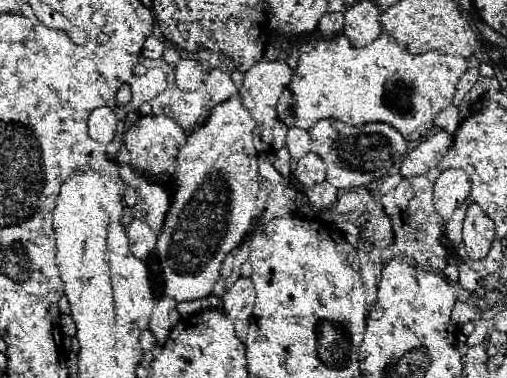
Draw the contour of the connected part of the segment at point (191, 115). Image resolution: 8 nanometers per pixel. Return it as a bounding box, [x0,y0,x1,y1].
[140,60,208,130]

